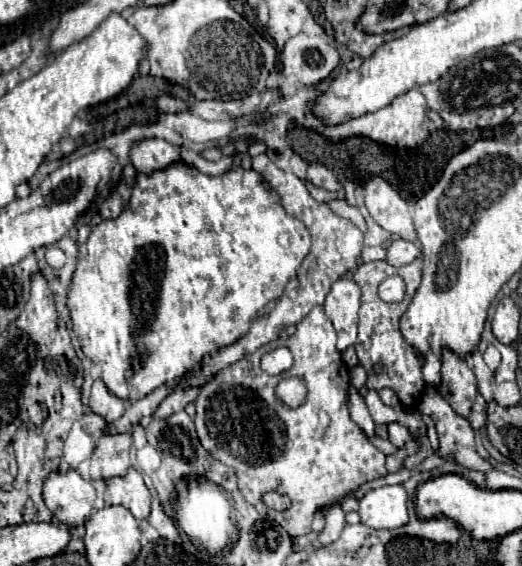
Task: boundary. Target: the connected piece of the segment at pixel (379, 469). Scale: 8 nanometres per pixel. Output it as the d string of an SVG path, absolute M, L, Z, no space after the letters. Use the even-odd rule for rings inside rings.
M314 306L308 312L308 316L296 324L296 332L290 338L260 346L254 354L246 354L244 358L240 358L232 366L220 370L200 390L198 400L194 402L196 404L194 424L196 424L196 432L198 432L198 438L200 438L202 446L210 452L210 456L214 456L216 460L220 460L220 462L224 462L224 464L228 464L230 468L236 470L238 486L240 486L240 492L244 494L244 498L252 506L256 506L258 510L264 510L280 526L284 526L284 530L290 536L308 534L314 512L318 508L332 504L342 494L348 494L348 492L356 490L364 482L370 482L370 480L376 480L376 478L388 474L386 468L384 468L384 454L368 440L368 436L350 418L348 388L350 388L350 376L348 376L346 364L342 362L340 352L336 350L334 326L330 324L330 320L326 320L326 314L322 312L322 306ZM276 346L288 346L292 350L294 366L290 368L290 372L282 372L278 376L268 376L260 370L260 358L262 358L262 354L266 354L268 350L274 350ZM290 376L302 378L306 388L308 388L306 402L298 408L288 408L286 404L282 404L276 398L276 384L284 378L290 378ZM246 388L254 390L262 398L262 402L270 404L274 410L266 404L258 404L258 396L250 396L250 410L244 412L244 408L238 406L238 402L246 402L246 398L244 398ZM268 490L288 494L288 498L292 500L292 506L284 512L270 510L262 502L262 496Z

